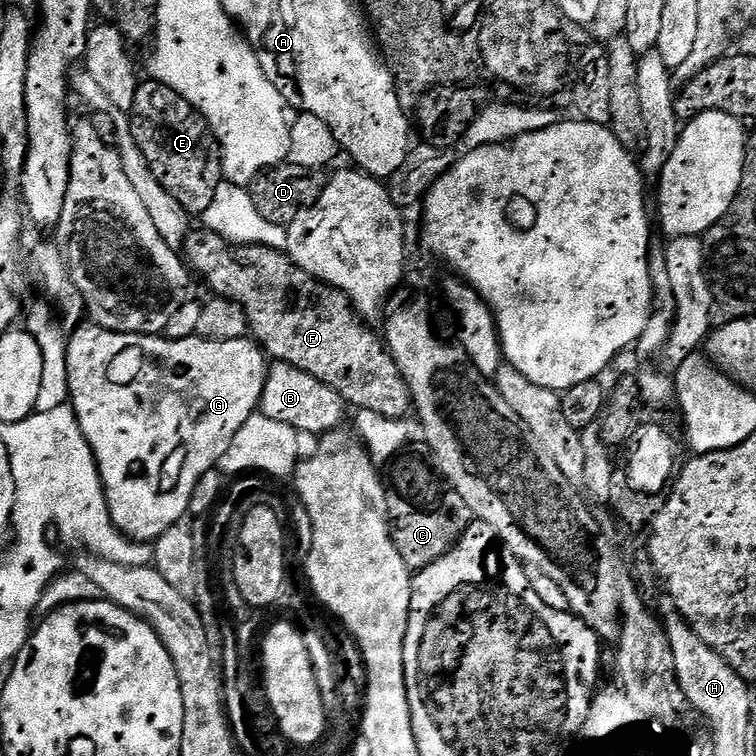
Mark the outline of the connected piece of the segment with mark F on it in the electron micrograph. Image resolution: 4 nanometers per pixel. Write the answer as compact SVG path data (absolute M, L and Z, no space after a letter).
M207 230L189 231L182 249L183 259L193 273L208 283L208 288L221 300L238 302L246 310L251 335L262 345L273 361L289 364L314 378L326 382L353 409L369 408L374 414L403 420L413 411L412 395L394 362L394 358L380 340L371 332L363 316L352 306L352 301L342 290L323 284L318 278L306 274L295 264L287 251L266 248L261 244L231 244L226 238Z

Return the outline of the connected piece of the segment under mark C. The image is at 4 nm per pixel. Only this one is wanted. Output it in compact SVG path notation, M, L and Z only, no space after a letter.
M405 450L387 465L388 476L386 472L392 540L409 570L419 570L438 562L438 558L445 556L460 541L474 520L462 494L458 494L458 490L440 475L435 463L424 456L415 456L412 450Z

